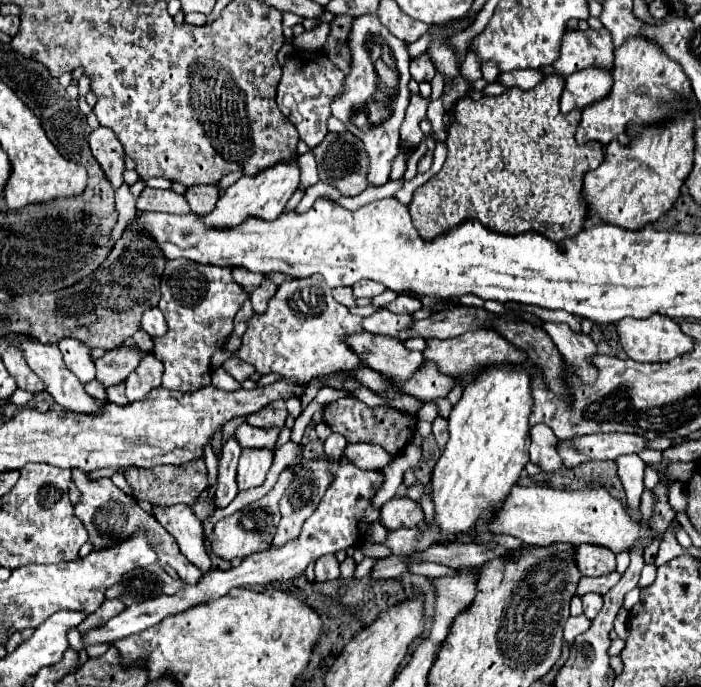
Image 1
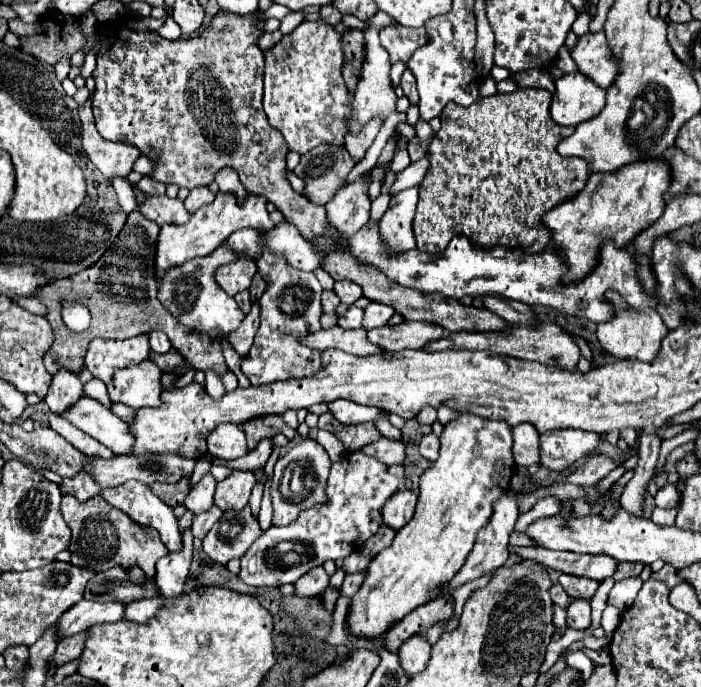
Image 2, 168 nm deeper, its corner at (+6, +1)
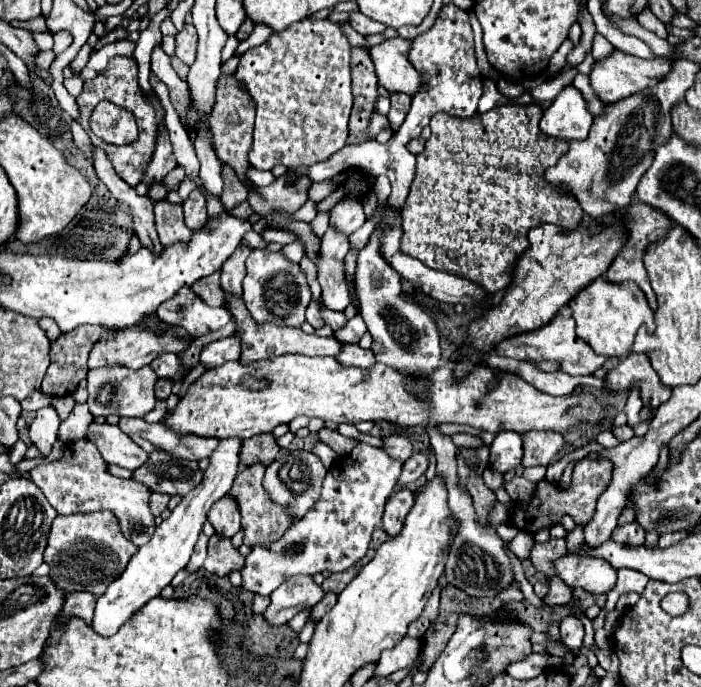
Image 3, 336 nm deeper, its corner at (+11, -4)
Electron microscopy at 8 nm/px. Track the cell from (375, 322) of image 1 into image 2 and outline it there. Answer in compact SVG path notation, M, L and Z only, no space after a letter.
M351 305L349 311L339 319L339 325L341 325L343 329L359 329L363 317L365 317L365 311L359 309L357 305Z

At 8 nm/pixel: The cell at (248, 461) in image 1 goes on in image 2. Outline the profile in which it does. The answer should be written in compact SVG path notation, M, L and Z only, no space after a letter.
M231 469L231 475L217 483L215 491L215 505L221 511L241 511L249 503L251 489L255 485L255 473L253 471L239 471Z

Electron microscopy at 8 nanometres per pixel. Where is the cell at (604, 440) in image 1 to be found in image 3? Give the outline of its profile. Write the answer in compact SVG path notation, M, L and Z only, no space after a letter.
M530 430L530 434L522 434L522 442L522 466L548 466L564 446L562 434L552 430Z

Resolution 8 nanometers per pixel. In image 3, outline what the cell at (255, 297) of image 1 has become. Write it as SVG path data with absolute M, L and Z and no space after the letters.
M236 336L210 342L200 352L200 364L204 366L204 370L214 370L228 360L238 360L238 358L240 358L240 338Z

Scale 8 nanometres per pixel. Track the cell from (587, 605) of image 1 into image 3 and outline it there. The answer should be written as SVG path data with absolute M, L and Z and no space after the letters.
M566 616L560 622L560 638L568 648L578 652L582 648L582 638L584 638L582 622L576 616Z

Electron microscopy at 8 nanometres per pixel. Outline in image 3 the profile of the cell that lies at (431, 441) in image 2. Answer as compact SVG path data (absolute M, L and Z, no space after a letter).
M416 452L410 460L404 462L402 474L400 474L396 486L402 488L402 486L406 486L406 484L410 484L410 482L416 482L416 480L426 472L426 468L428 468L428 458L426 458L424 454Z

